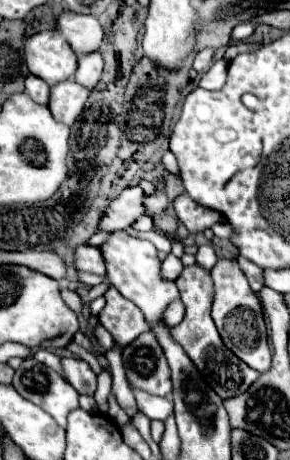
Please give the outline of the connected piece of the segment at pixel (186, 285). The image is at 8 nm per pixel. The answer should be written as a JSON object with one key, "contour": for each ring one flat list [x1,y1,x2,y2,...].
{"contour":[[191,265,185,267,183,273,179,275,179,279,175,281,179,287,179,295,181,301,185,303,185,319,183,323,179,323,177,327,173,327,169,333,173,335,173,341,177,341,183,351,189,355,189,359,195,363,197,371,203,375,203,379,209,383,209,387,221,397,221,399,231,399,237,397,241,393,245,393,251,383,259,377,259,373,255,369,251,369,249,365,245,365,241,359,237,359,221,341,215,323,209,315,211,311,211,301,213,301,213,281,211,275,201,269,199,265]]}

